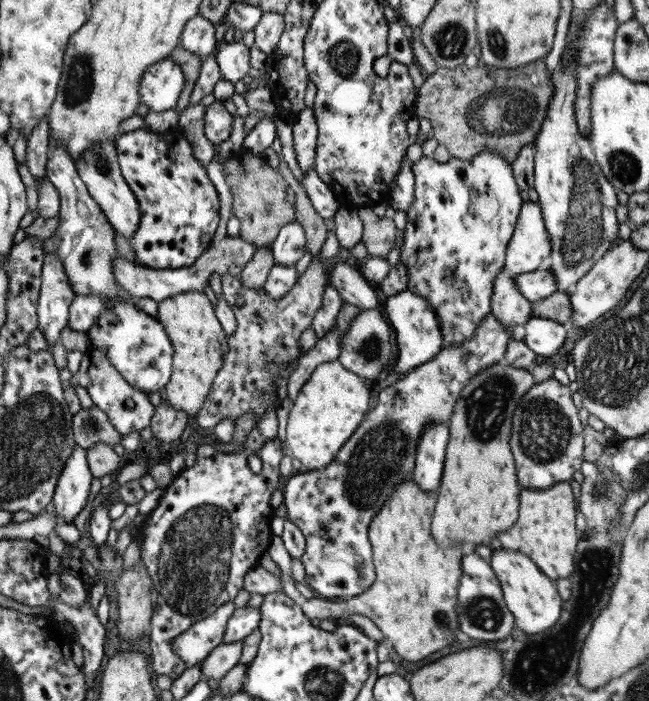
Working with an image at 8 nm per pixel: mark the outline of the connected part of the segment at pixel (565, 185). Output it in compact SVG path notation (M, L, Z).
M566 64L560 70L560 80L556 82L556 92L552 102L547 106L545 119L540 124L539 133L535 138L535 166L533 171L534 186L539 196L544 222L551 238L552 265L551 273L557 282L558 292L570 294L573 286L596 264L610 248L618 236L618 218L616 207L619 205L616 194L618 191L608 182L600 169L594 147L588 136L584 136L579 129L576 115L576 66Z

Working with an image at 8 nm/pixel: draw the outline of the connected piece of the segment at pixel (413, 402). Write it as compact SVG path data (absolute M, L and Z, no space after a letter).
M491 312L478 324L471 339L455 347L442 347L442 350L425 362L412 369L390 387L381 389L378 406L366 414L366 422L352 434L352 438L336 453L335 459L327 467L291 476L284 486L284 501L288 509L288 520L292 522L305 537L305 553L301 556L306 574L306 582L316 596L329 601L342 601L345 598L368 591L376 580L376 569L368 526L374 516L380 512L392 491L400 483L413 478L417 442L421 432L428 423L449 423L454 405L460 391L471 378L503 359L510 345L507 328Z

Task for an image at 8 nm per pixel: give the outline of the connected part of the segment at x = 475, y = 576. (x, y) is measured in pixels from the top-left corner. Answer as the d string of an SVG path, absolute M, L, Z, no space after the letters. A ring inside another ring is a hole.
M466 552L461 560L462 576L457 586L456 612L460 631L484 645L499 643L514 630L515 618L507 607L498 577L488 561L474 552Z

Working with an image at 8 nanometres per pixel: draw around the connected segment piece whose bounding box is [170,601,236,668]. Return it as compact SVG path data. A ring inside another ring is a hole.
M233 601L221 604L216 612L195 622L184 633L180 633L174 641L174 652L186 663L187 668L204 660L209 652L223 643L228 619L234 614Z

